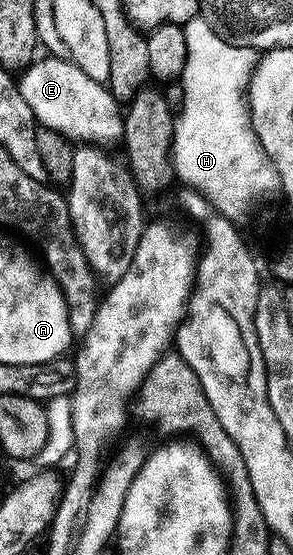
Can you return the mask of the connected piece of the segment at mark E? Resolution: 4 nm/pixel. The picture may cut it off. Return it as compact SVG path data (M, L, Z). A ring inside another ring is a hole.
M64 56L41 59L34 60L17 81L17 89L27 99L38 126L59 131L77 143L109 143L105 141L116 137L118 140L123 133L123 113L108 88Z

